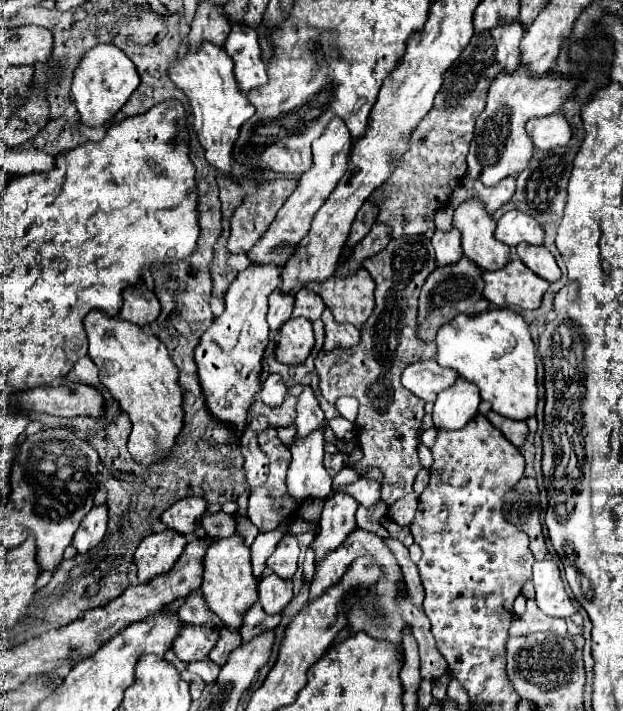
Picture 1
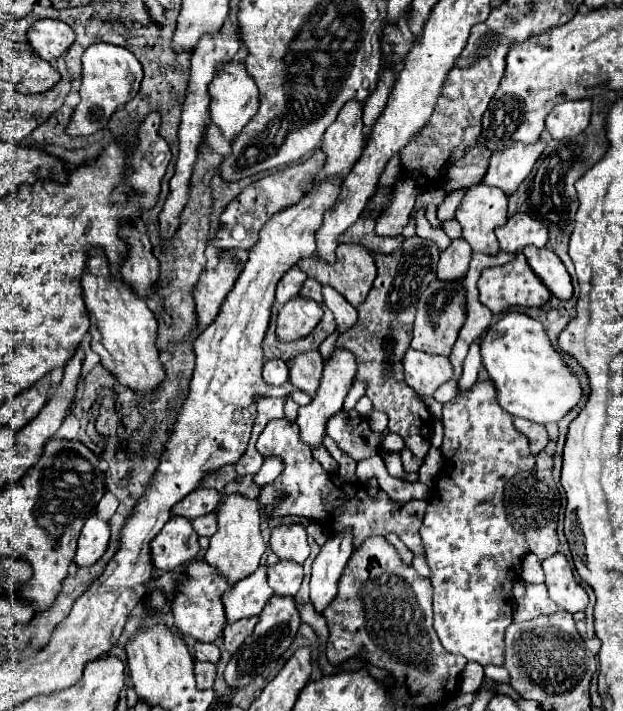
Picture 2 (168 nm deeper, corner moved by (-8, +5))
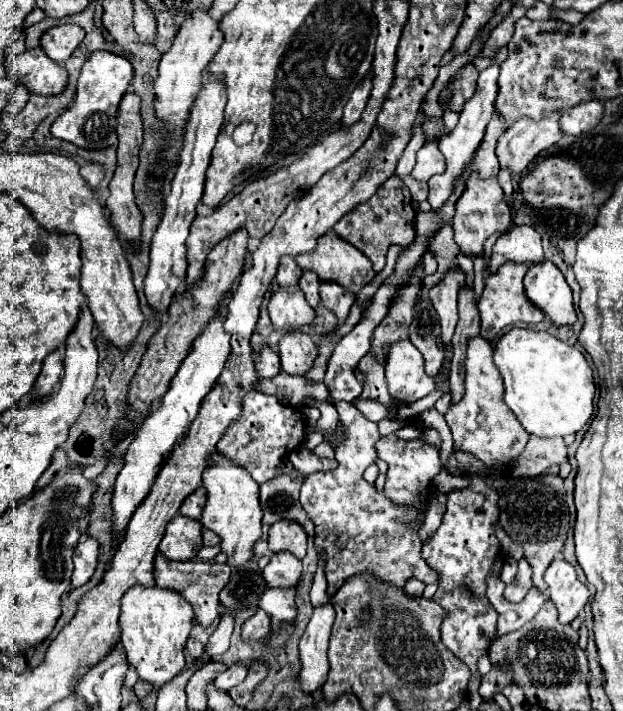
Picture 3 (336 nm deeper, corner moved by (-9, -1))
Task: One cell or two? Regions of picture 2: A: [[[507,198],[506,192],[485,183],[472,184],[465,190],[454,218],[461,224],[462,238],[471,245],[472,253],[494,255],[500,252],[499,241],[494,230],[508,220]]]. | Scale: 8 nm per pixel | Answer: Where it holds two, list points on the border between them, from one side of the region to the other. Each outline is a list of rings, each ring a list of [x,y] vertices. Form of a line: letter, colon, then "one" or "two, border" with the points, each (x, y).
A: one

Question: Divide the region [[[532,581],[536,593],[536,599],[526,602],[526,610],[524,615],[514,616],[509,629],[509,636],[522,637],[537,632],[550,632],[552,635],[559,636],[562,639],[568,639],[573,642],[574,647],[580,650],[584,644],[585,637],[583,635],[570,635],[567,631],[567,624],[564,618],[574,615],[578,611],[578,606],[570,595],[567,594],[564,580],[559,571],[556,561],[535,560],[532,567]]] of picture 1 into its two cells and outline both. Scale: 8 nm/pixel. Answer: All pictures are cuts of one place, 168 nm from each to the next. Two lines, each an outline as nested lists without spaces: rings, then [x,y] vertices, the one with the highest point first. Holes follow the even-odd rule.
[[[535,560],[532,581],[536,593],[536,604],[550,617],[567,618],[578,611],[578,606],[567,594],[564,580],[556,561]]]
[[[536,600],[526,602],[524,615],[514,616],[509,629],[509,636],[522,637],[537,632],[550,632],[552,635],[573,642],[574,647],[580,650],[584,644],[583,635],[570,635],[564,618],[550,617],[539,609]]]

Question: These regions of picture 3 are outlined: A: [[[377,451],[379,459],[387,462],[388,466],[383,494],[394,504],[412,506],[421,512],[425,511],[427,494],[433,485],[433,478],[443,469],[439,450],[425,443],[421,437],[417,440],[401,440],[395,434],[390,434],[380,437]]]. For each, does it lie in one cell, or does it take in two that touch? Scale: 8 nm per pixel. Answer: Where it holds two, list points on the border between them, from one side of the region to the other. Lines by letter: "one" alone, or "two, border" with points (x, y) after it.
A: one

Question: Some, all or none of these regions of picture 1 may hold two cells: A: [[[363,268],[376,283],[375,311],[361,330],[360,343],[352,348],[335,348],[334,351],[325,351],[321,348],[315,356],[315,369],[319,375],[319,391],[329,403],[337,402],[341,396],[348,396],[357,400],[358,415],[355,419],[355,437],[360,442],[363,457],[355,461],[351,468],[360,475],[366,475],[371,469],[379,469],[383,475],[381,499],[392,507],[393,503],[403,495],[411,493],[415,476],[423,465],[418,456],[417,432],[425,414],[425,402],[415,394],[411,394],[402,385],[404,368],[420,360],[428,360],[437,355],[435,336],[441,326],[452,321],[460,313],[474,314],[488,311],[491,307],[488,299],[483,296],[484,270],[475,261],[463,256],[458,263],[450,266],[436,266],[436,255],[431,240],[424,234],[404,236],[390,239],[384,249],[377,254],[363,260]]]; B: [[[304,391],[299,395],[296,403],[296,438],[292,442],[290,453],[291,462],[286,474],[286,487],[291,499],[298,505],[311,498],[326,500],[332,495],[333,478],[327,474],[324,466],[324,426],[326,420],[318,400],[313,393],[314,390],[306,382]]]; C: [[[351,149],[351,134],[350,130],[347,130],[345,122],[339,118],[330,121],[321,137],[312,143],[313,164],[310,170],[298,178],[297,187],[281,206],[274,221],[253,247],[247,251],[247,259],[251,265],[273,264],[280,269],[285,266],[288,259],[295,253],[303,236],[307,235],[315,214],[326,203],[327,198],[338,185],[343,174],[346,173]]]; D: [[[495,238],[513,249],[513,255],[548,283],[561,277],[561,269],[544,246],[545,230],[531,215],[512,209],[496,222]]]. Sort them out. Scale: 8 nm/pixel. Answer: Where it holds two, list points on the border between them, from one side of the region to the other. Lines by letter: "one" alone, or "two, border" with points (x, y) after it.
A: two, border (436, 266), (422, 284), (417, 300), (418, 334), (425, 341), (433, 342)
B: two, border (323, 428), (320, 427), (302, 438), (295, 438)
C: one
D: two, border (543, 245), (531, 245), (522, 241), (512, 248)

